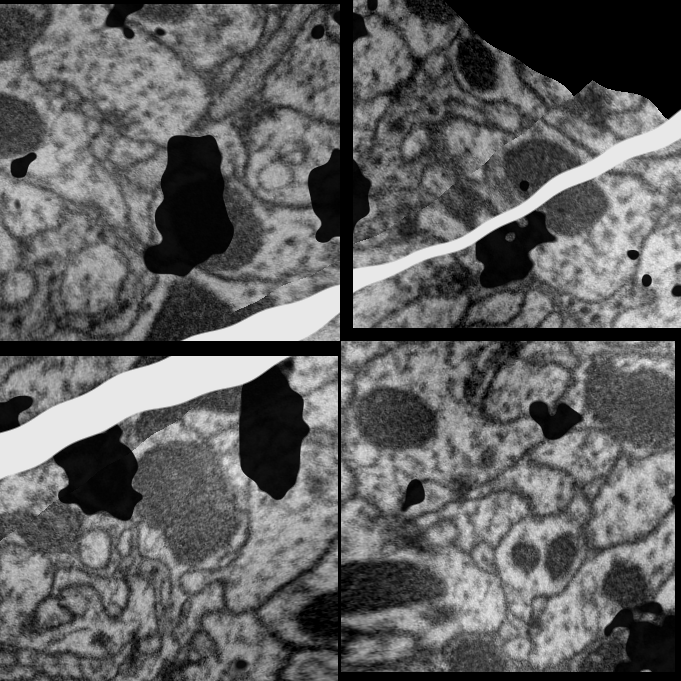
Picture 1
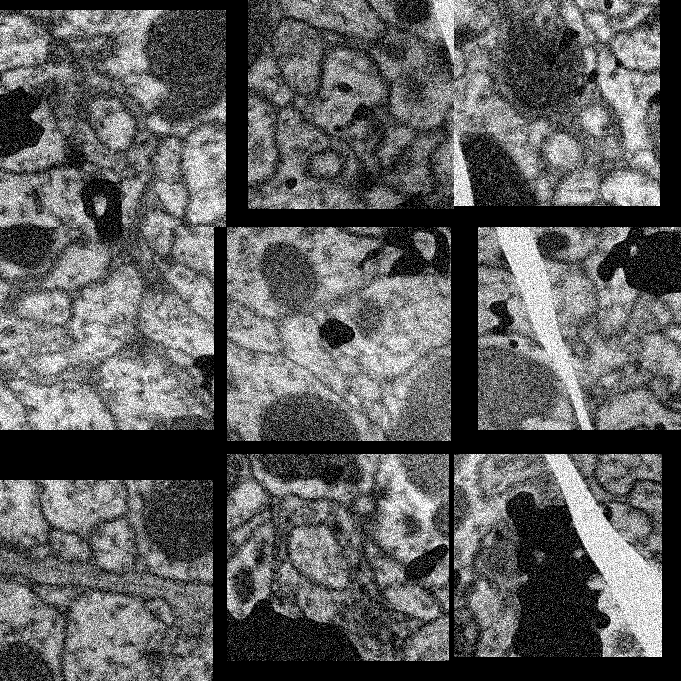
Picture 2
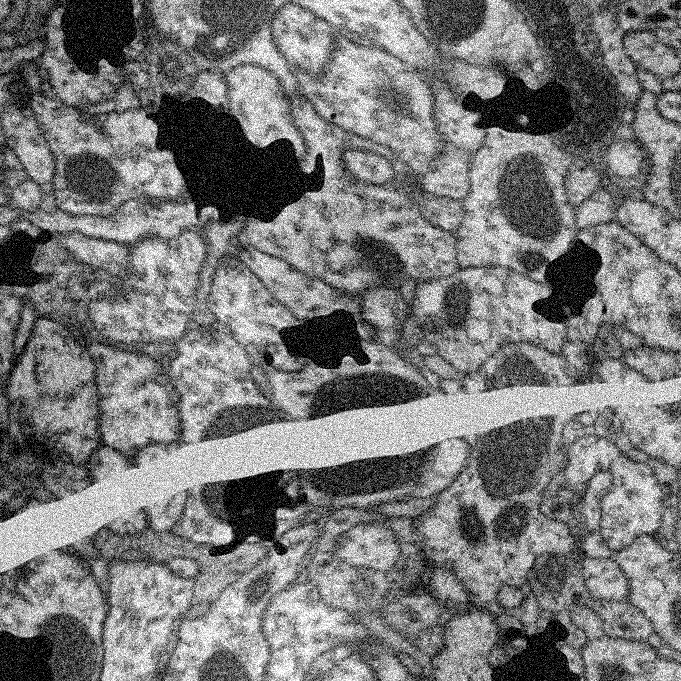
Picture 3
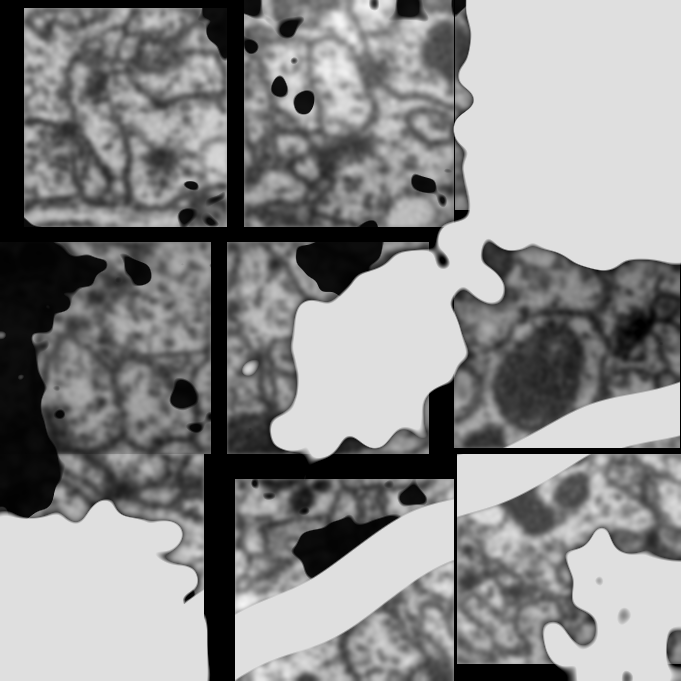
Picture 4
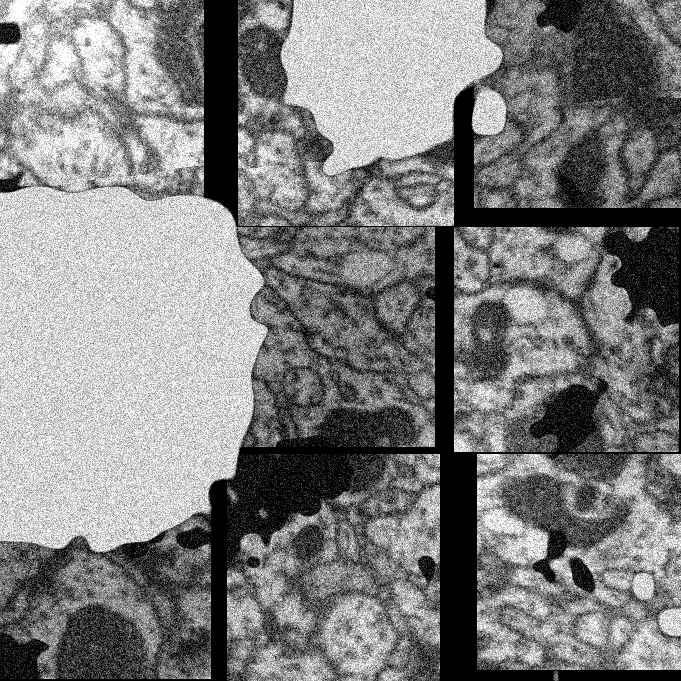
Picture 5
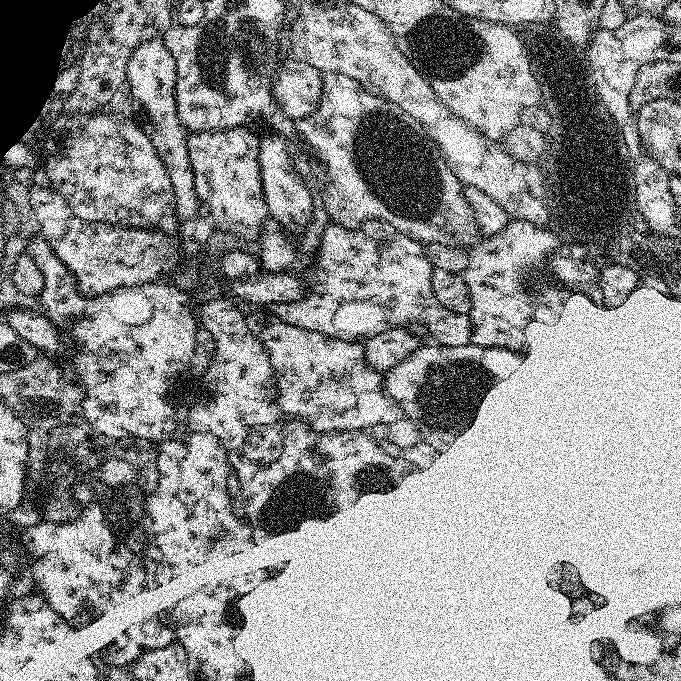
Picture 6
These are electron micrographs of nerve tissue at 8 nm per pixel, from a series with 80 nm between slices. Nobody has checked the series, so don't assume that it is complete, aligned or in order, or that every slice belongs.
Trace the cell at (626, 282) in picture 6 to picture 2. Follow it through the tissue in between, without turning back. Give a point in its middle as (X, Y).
(578, 189)

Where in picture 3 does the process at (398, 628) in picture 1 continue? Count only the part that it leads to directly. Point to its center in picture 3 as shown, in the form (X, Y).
(517, 214)

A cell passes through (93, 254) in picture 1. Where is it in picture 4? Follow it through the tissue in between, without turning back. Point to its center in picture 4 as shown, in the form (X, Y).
(543, 504)

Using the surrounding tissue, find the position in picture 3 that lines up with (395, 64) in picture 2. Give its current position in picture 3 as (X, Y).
(431, 77)

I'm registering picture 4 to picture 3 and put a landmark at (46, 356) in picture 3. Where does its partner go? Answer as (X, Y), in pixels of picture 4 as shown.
(65, 363)

